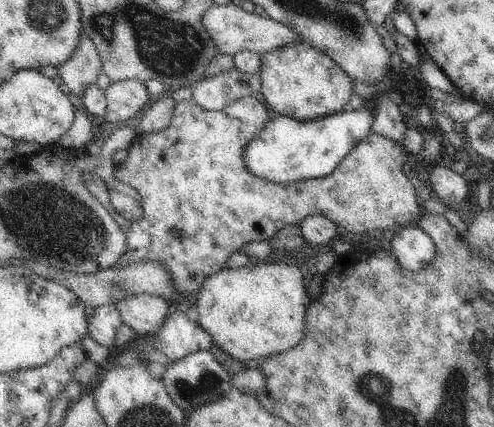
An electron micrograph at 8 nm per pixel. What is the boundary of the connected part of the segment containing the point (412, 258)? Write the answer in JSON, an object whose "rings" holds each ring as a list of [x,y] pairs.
{"rings":[[[419,224],[398,229],[391,246],[397,262],[413,272],[425,268],[436,253],[434,240]]]}

